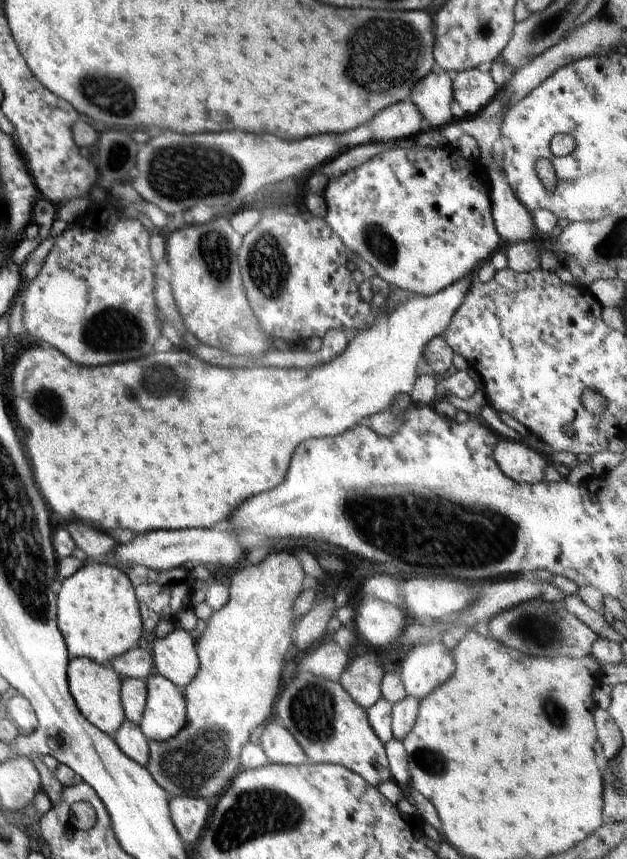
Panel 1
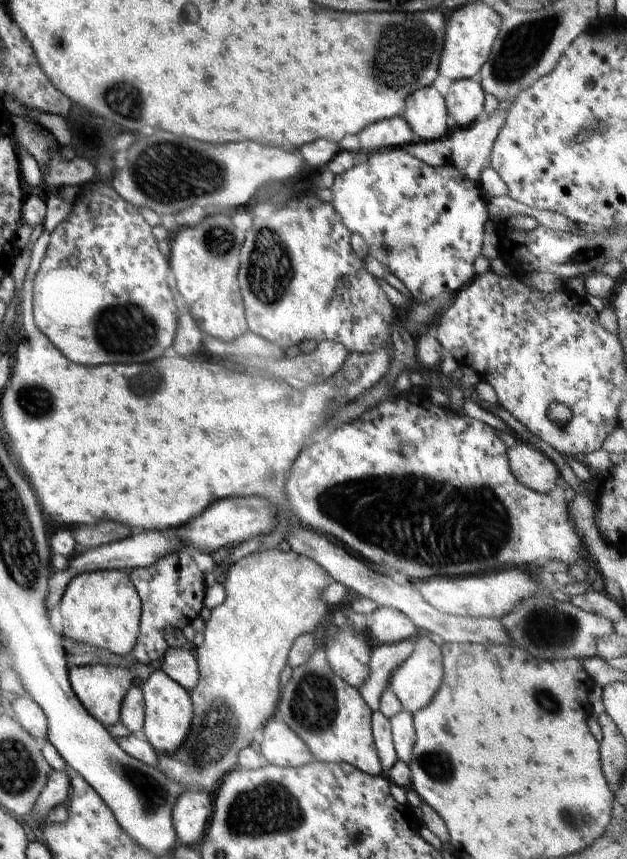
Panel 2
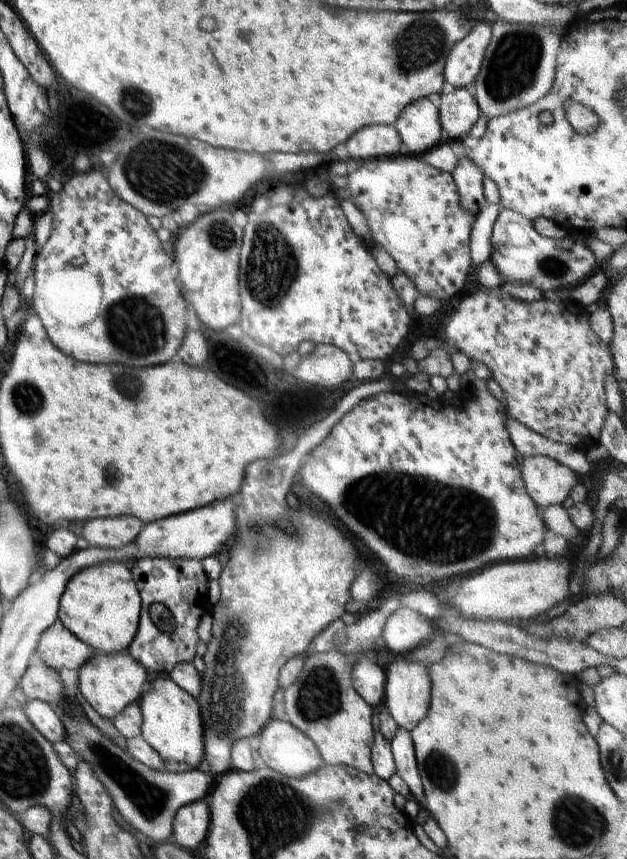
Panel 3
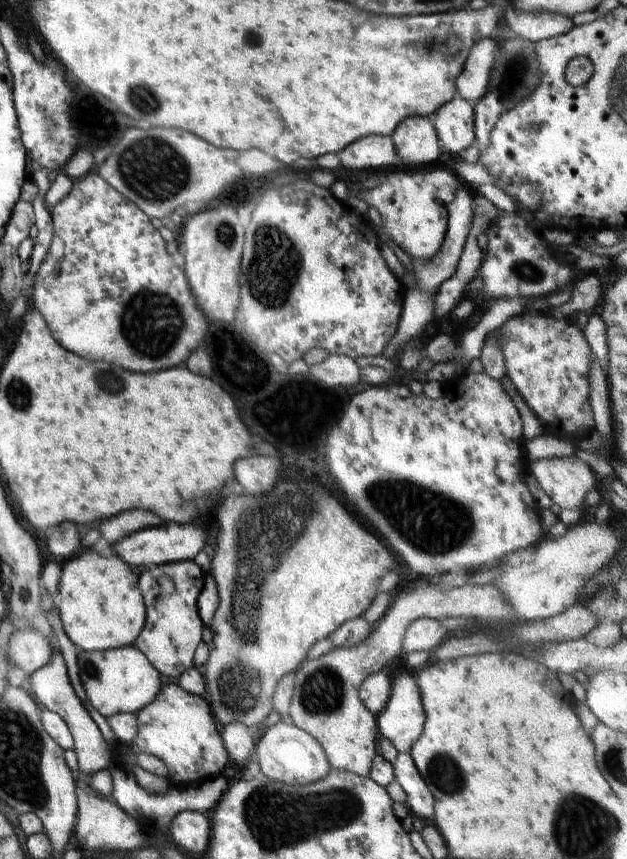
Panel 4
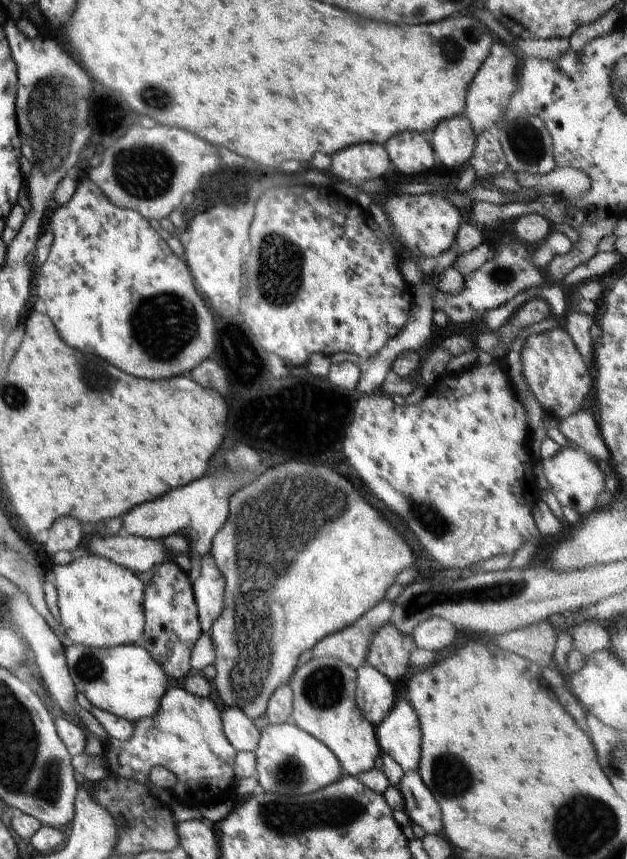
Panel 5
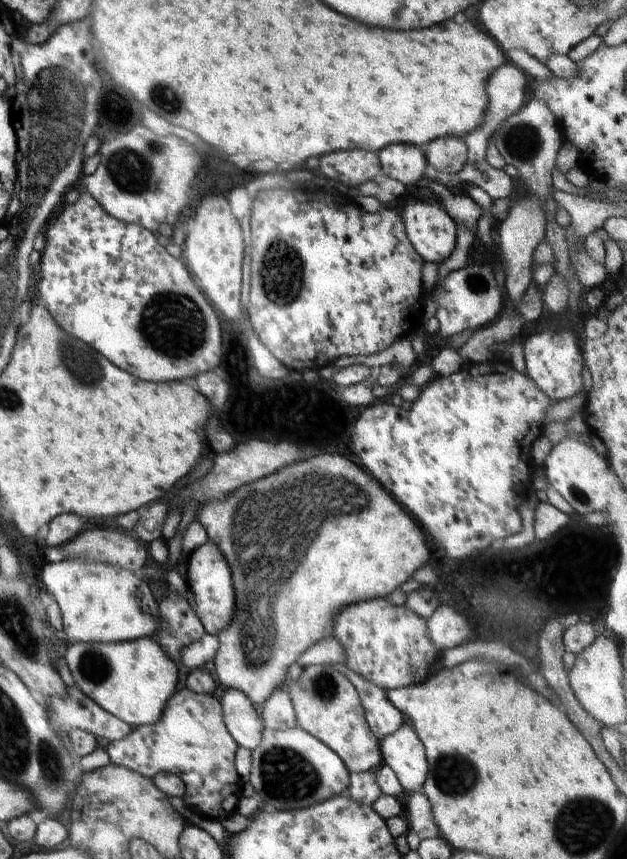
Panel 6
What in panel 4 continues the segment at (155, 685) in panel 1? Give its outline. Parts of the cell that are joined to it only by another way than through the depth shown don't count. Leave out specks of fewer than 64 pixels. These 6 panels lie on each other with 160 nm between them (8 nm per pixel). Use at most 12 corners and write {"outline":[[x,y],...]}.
{"outline":[[180,685],[137,712],[132,745],[180,788],[231,762],[209,702]]}

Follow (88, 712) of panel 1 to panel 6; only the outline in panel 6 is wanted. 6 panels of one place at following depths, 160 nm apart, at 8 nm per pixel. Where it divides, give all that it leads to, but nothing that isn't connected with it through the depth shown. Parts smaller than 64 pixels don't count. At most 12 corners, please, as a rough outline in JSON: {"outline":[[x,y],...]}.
{"outline":[[150,637],[71,642],[78,690],[132,728],[158,722],[179,670]]}

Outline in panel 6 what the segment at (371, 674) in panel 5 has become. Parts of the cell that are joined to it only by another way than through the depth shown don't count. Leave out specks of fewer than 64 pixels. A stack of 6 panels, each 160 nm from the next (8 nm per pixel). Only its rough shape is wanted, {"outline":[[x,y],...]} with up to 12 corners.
{"outline":[[346,664],[333,667],[352,682],[378,741],[404,723],[386,690]]}

